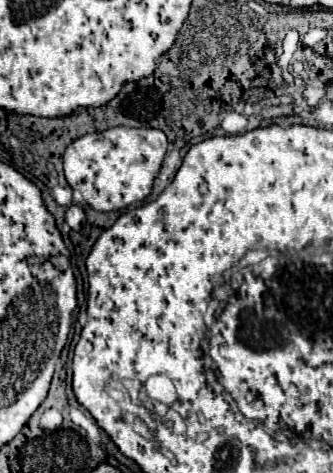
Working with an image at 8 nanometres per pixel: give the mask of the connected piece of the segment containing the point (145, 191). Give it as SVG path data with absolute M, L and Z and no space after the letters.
M110 128L86 134L74 140L63 154L64 176L72 190L78 190L86 204L98 212L112 212L142 202L150 192L154 178L166 156L168 140L154 128Z

